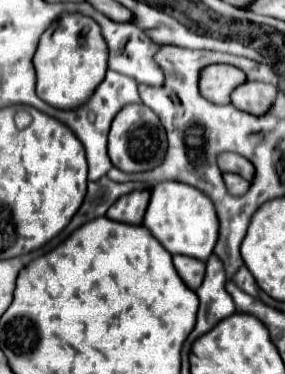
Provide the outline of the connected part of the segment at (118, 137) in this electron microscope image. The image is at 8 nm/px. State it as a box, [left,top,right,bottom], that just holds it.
[109,103,167,173]

